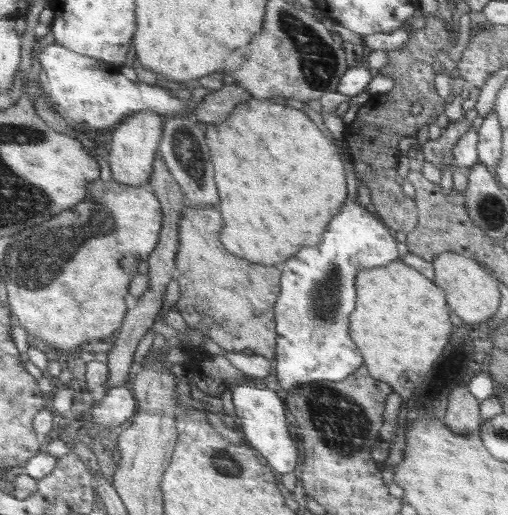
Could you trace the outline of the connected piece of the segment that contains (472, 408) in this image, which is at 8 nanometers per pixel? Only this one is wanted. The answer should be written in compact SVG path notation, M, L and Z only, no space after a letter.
M467 386L455 387L449 394L444 424L457 435L475 432L481 423L479 401Z

